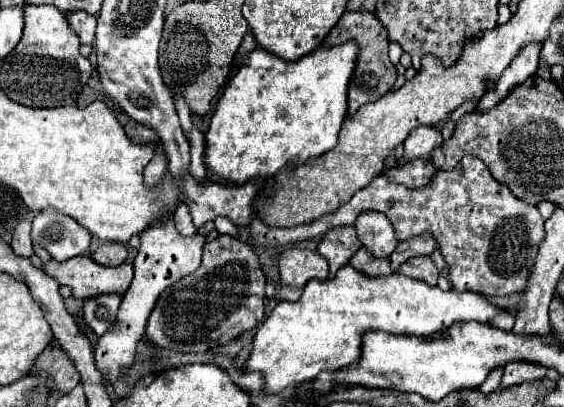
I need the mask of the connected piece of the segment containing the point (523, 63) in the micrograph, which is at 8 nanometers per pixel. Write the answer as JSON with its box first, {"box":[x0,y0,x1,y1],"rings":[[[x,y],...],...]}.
{"box":[478,41,542,111],"rings":[[[532,41],[518,51],[518,55],[510,61],[508,69],[504,69],[504,73],[498,77],[494,89],[488,89],[484,93],[484,97],[480,99],[480,103],[478,103],[480,111],[494,107],[494,103],[498,103],[502,97],[506,97],[510,89],[514,89],[518,83],[522,83],[522,79],[528,79],[530,75],[536,73],[540,47],[542,47],[542,41]]]}

